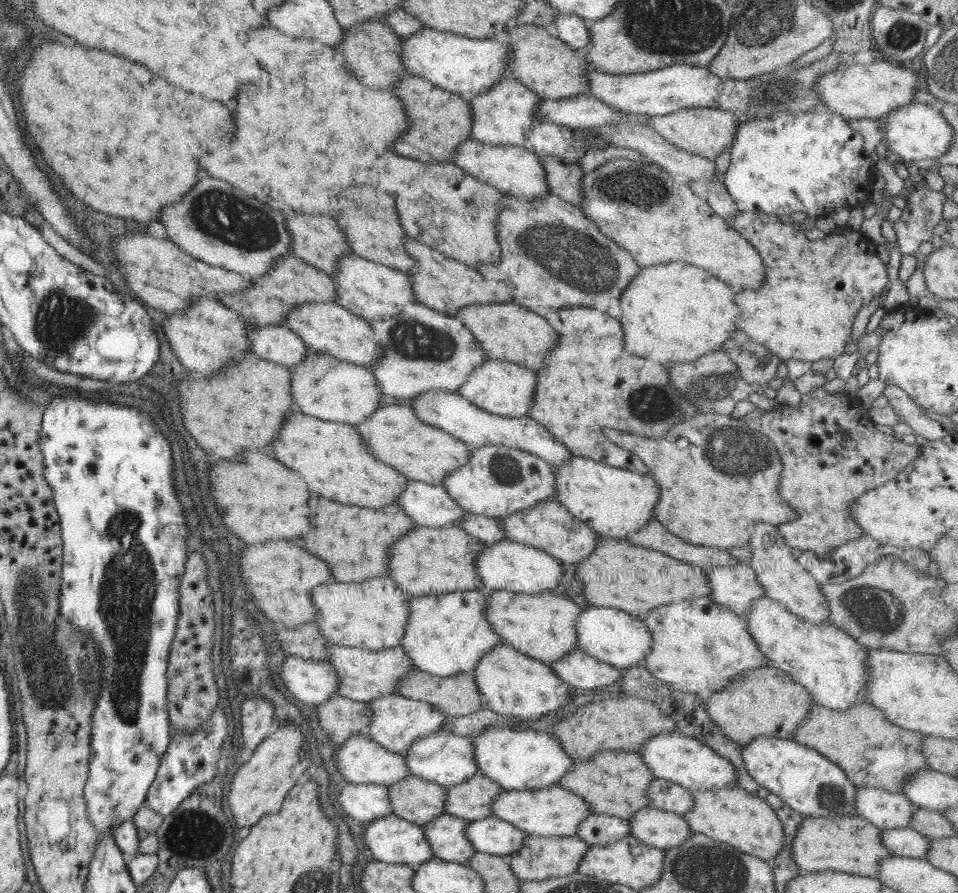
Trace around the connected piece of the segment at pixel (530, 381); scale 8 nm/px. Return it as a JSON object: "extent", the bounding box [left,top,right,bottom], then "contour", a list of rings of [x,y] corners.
{"extent":[457,358,537,418],"contour":[[[488,358],[483,365],[472,371],[471,376],[457,390],[471,403],[488,413],[501,417],[516,418],[529,414],[535,398],[537,373],[508,361]]]}

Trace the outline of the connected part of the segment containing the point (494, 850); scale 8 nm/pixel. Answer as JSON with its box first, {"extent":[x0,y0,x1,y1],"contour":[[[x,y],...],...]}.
{"extent":[467,815,527,858],"contour":[[[494,815],[467,824],[467,837],[478,853],[508,858],[520,851],[527,833]]]}

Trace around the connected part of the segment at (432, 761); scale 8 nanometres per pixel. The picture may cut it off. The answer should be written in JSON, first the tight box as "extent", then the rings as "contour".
{"extent":[404,730,480,788],"contour":[[[440,730],[438,733],[423,736],[419,741],[415,741],[404,756],[407,758],[412,775],[434,781],[447,788],[462,784],[480,772],[472,738],[458,736],[449,730]]]}

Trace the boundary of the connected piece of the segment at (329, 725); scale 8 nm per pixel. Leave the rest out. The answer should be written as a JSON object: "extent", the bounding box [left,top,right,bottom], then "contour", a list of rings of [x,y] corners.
{"extent":[313,694,373,746],"contour":[[[339,694],[313,707],[318,710],[320,726],[337,746],[351,736],[364,734],[373,721],[366,703]]]}

